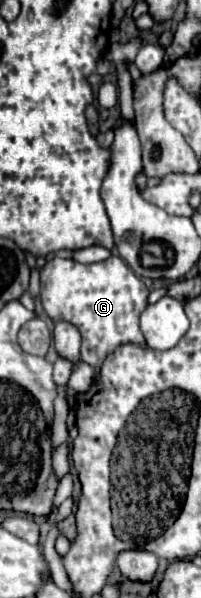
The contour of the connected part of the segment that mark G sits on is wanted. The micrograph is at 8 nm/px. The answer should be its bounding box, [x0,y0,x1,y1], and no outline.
[40,256,150,372]

